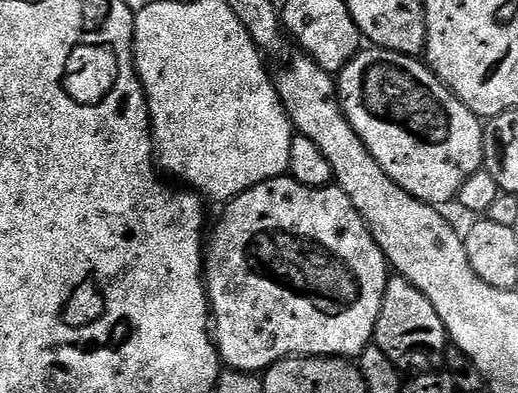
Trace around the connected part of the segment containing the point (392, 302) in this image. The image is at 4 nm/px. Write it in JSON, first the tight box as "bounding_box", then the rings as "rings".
{"bounding_box":[372,275,451,375],"rings":[[[393,275],[387,283],[372,344],[377,345],[402,374],[416,375],[440,370],[451,342],[443,327],[443,319],[439,319],[439,311],[431,307],[431,299],[427,299],[427,295],[423,295],[423,291],[419,291],[419,287],[412,285],[406,277]]]}

